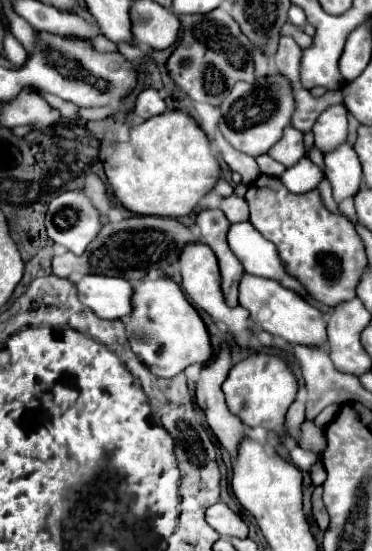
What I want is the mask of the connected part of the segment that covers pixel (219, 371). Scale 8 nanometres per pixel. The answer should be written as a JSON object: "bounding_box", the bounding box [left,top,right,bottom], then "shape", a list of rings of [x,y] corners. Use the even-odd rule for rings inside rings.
{"bounding_box":[196,346,248,458],"shape":[[[222,346],[222,352],[220,352],[210,364],[206,364],[206,366],[202,368],[200,382],[198,382],[198,386],[196,386],[196,402],[198,402],[198,406],[204,410],[204,414],[206,414],[206,422],[208,422],[208,426],[212,428],[212,432],[216,434],[218,442],[230,452],[232,458],[236,458],[236,454],[238,454],[238,446],[240,446],[240,442],[242,442],[244,438],[248,438],[248,432],[246,432],[244,424],[242,424],[236,416],[230,414],[230,410],[228,410],[226,402],[224,402],[222,384],[224,384],[224,380],[228,378],[230,368],[232,368],[230,350],[228,350],[228,346]]]}

